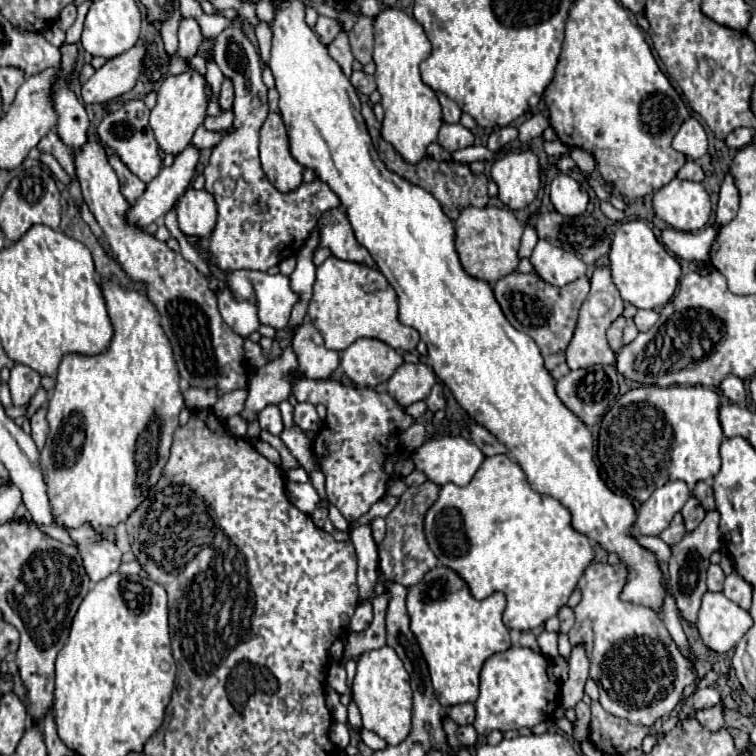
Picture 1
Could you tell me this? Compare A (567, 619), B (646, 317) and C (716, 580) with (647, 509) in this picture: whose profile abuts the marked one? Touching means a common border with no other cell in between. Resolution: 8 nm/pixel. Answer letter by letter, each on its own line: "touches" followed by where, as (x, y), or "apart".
A: apart
B: apart
C: apart

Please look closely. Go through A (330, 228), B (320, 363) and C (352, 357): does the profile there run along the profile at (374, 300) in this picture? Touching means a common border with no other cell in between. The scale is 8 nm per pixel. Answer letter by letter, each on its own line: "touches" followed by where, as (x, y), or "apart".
A: touches (353, 261)
B: touches (322, 337)
C: touches (373, 338)

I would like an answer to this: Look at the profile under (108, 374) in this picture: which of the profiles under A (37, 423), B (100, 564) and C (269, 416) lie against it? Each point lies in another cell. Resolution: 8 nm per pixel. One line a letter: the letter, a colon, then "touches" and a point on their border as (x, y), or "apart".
A: touches (48, 428)
B: touches (86, 522)
C: apart

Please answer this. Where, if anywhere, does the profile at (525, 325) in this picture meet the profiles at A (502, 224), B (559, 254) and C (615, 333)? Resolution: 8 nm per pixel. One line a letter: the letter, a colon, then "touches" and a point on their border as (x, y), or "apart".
A: touches (505, 275)
B: touches (556, 285)
C: apart

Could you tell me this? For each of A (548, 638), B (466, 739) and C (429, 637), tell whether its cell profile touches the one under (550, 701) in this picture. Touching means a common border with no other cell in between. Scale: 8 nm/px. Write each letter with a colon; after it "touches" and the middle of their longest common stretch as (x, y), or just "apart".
A: touches (545, 656)
B: touches (476, 730)
C: touches (482, 666)

